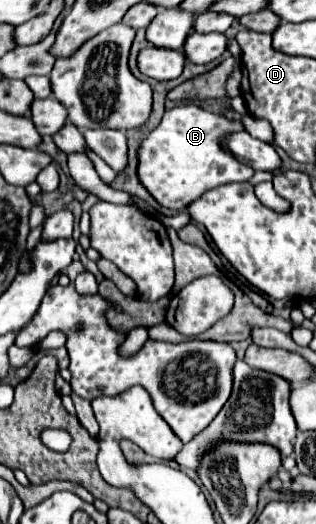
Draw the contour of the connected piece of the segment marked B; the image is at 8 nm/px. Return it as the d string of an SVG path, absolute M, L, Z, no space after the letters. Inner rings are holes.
M179 104L165 112L161 124L139 144L137 178L145 190L169 210L183 210L207 190L229 182L247 182L253 168L235 160L219 146L219 138L227 132L243 130L241 122L201 110L197 104Z

